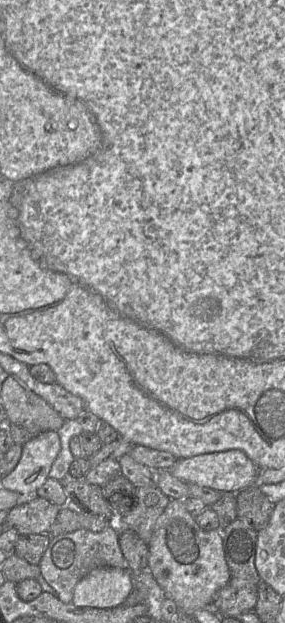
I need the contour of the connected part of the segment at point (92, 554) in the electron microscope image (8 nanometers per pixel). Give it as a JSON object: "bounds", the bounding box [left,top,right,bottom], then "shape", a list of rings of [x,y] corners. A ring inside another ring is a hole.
{"bounds":[39,520,128,603],"shape":[[[117,520],[101,532],[79,529],[71,533],[51,536],[39,568],[46,582],[54,589],[63,603],[71,603],[76,584],[92,570],[99,567],[128,569],[128,563],[119,545],[120,527]]]}

